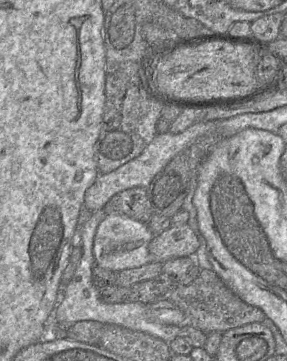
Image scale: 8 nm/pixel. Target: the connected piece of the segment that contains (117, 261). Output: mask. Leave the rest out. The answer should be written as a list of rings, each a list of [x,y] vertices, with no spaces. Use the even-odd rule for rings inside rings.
[[[107,214],[97,226],[93,240],[95,263],[114,272],[141,267],[150,262],[149,245],[153,237],[148,224],[124,214]]]

